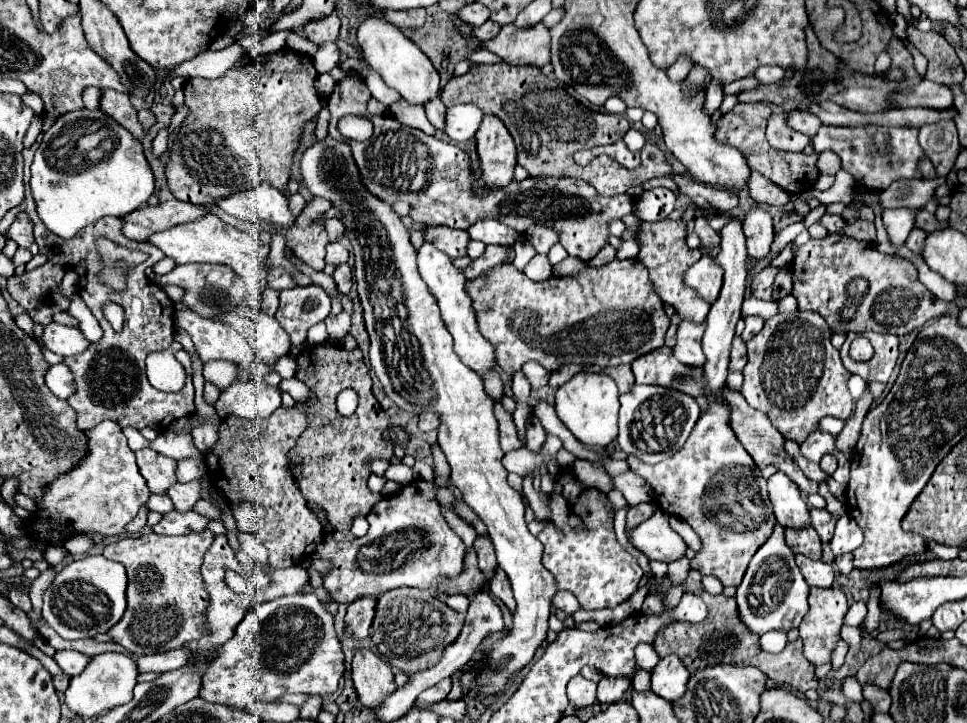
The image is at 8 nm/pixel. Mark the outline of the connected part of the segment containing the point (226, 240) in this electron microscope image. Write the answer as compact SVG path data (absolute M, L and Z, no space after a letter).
M204 214L188 224L178 224L160 232L154 232L148 242L164 252L164 256L172 258L176 264L188 264L188 262L212 262L212 264L226 264L230 266L240 278L248 282L250 288L262 290L264 278L270 270L266 256L268 256L268 244L262 244L258 238L252 238L250 234L244 234L236 230L234 226L224 224L214 214Z

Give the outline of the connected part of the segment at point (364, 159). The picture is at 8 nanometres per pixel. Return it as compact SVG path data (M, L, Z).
M346 76L338 82L328 96L328 108L332 112L328 134L340 138L338 120L346 114L358 114L368 118L374 124L374 134L366 142L348 140L352 156L360 168L364 186L382 200L394 204L404 200L412 204L410 218L428 226L450 226L468 230L474 222L484 218L494 218L516 232L524 234L530 226L542 224L556 230L560 244L566 248L568 256L576 256L584 262L592 260L606 244L610 236L610 222L622 220L634 210L634 198L628 194L604 198L584 180L556 180L556 178L526 178L522 182L512 180L508 186L488 188L482 186L476 192L478 178L472 172L472 162L468 152L460 150L450 142L442 142L436 136L426 136L424 132L388 132L400 130L400 122L392 118L372 116L366 110L368 100L372 98L360 76Z

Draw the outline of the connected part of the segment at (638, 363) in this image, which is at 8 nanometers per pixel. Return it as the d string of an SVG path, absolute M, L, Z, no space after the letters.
M658 348L632 362L636 384L658 384L682 390L690 396L704 396L702 368L688 368L674 360L670 348Z

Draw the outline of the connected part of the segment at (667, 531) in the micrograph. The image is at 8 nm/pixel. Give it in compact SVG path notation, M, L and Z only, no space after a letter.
M656 510L646 522L632 530L626 530L626 538L632 546L644 552L650 560L674 562L684 556L684 540L668 526L668 514Z

